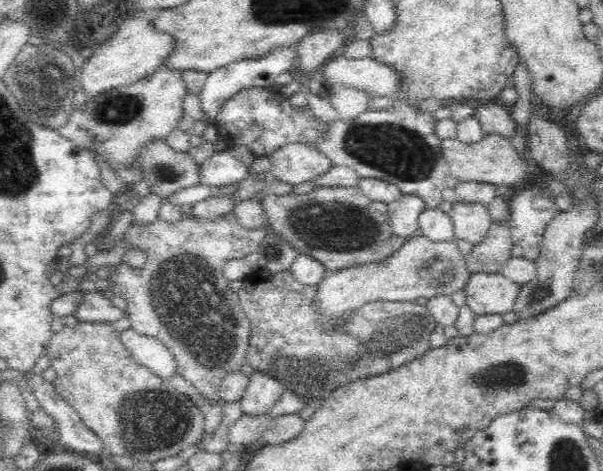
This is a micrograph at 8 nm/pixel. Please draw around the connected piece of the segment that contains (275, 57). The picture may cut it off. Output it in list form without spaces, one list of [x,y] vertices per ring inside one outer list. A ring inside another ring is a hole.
[[[298,47],[279,48],[271,52],[269,56],[263,56],[263,59],[241,60],[228,66],[217,68],[215,71],[207,73],[207,80],[203,82],[201,90],[195,96],[199,99],[199,109],[205,115],[207,122],[214,122],[223,104],[231,96],[235,96],[243,88],[271,88],[274,79],[287,72],[294,72],[297,66]]]

